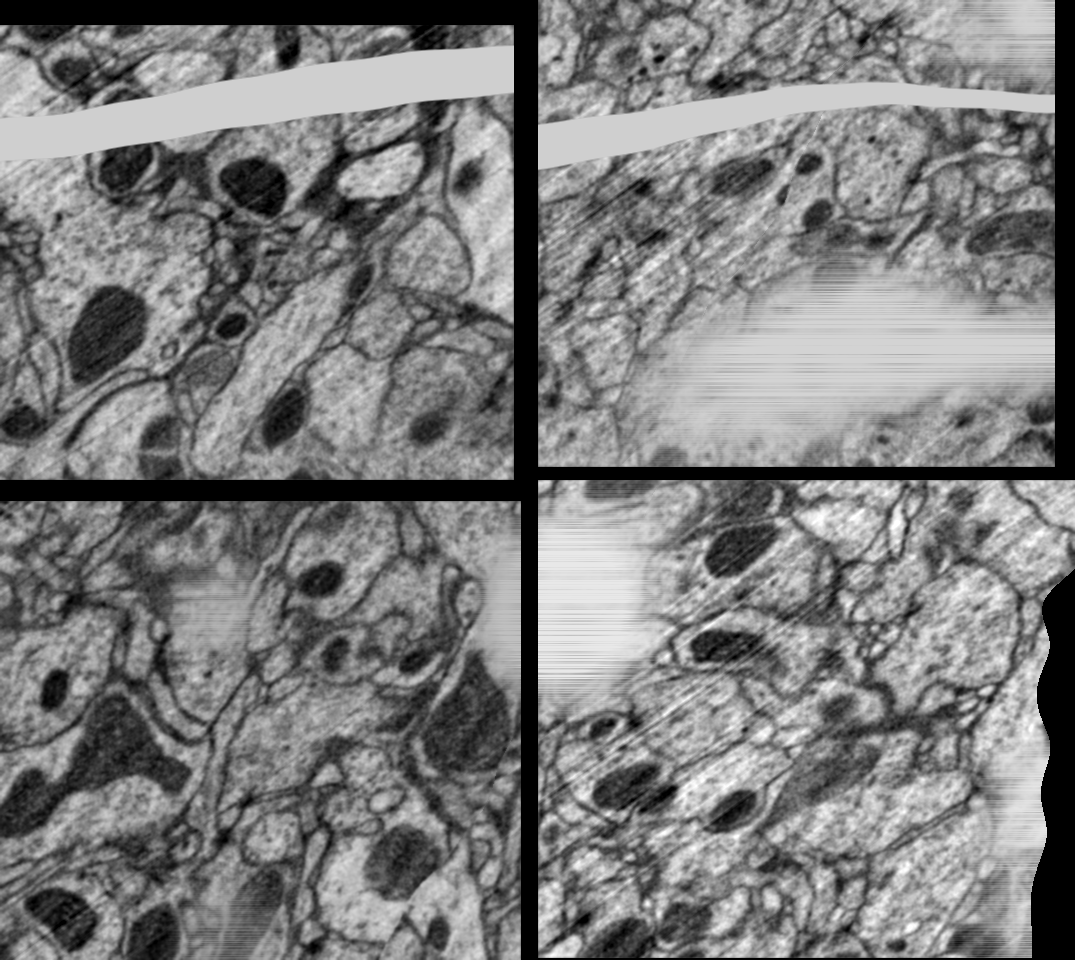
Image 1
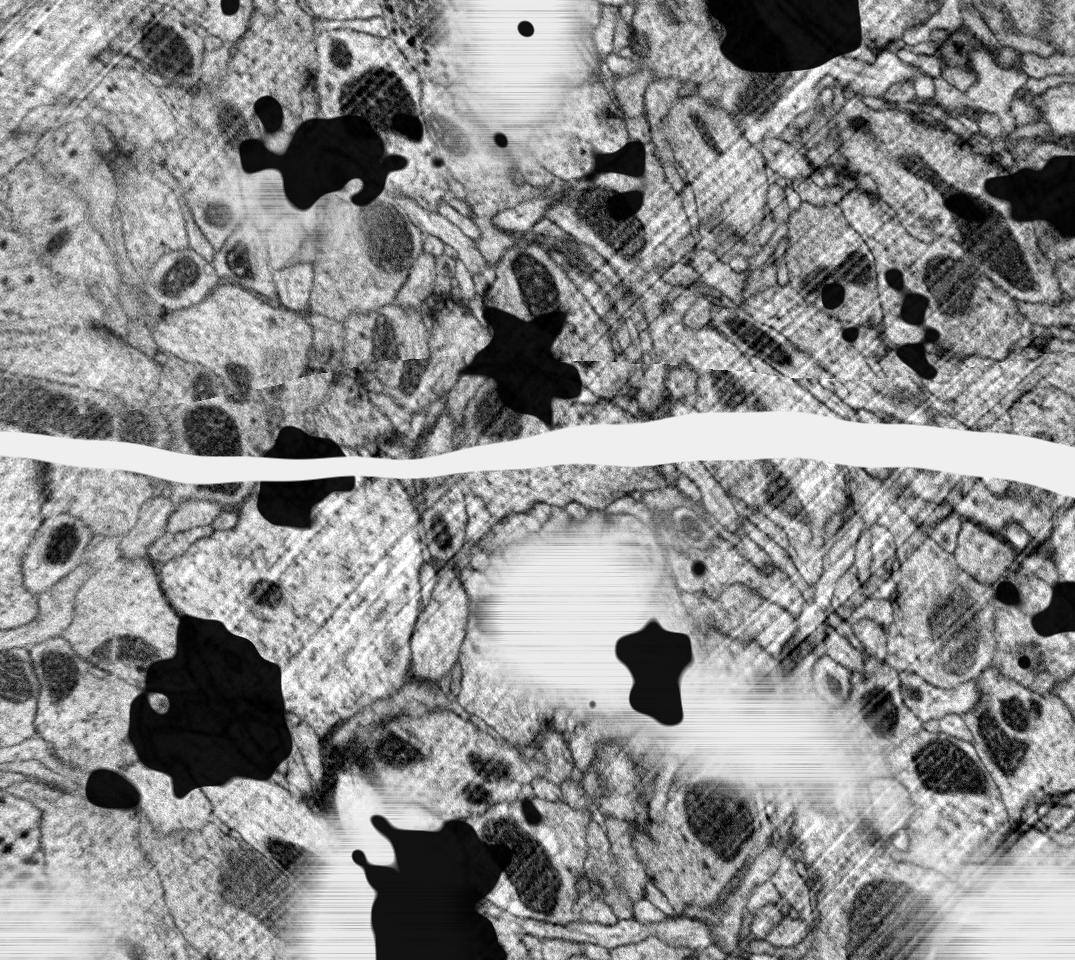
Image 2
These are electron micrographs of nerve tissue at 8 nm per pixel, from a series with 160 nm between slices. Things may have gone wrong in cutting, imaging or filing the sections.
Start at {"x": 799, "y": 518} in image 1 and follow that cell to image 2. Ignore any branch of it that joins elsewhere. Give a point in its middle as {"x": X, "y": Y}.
{"x": 892, "y": 807}

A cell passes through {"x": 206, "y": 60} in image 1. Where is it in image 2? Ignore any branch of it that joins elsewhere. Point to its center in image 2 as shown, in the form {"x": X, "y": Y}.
{"x": 444, "y": 626}

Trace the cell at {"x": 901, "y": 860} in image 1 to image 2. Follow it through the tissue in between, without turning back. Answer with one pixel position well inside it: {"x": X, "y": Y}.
{"x": 529, "y": 860}

